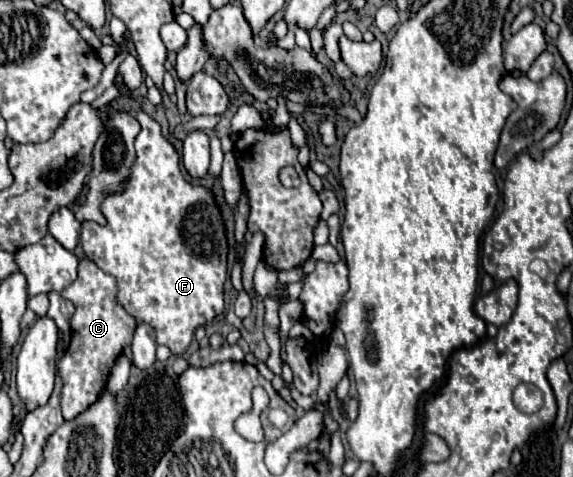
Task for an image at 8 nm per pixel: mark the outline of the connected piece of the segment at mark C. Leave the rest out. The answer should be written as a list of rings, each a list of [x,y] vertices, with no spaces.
[[[83,258],[77,266],[77,280],[67,286],[61,296],[71,300],[75,312],[71,316],[71,342],[59,360],[59,378],[63,382],[59,392],[59,404],[65,420],[77,418],[83,410],[87,410],[107,388],[109,372],[115,360],[131,346],[135,334],[135,320],[119,308],[115,300],[115,278],[105,274],[93,260]]]

